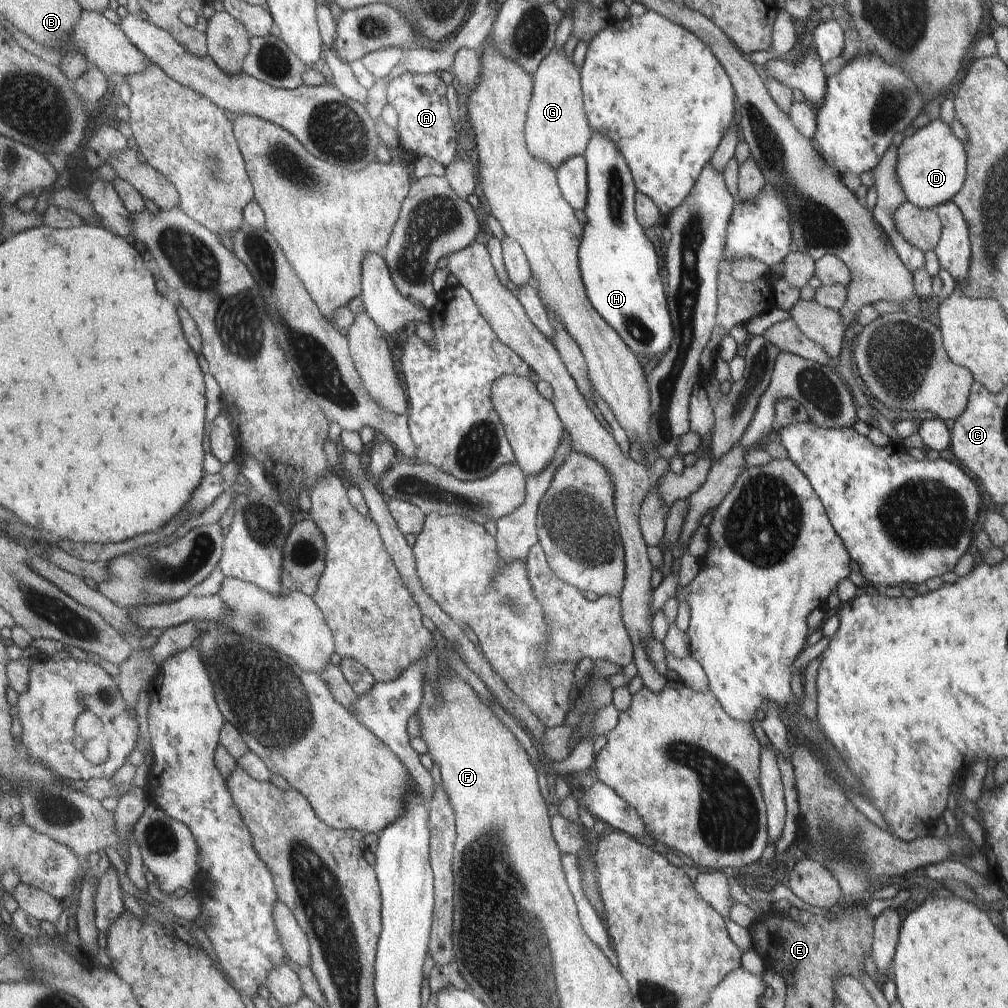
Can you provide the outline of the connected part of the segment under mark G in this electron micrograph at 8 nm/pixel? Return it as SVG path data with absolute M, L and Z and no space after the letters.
M555 48L539 66L533 77L534 96L526 123L526 140L531 154L548 162L556 170L570 158L584 156L593 138L585 112L582 76L570 56Z

